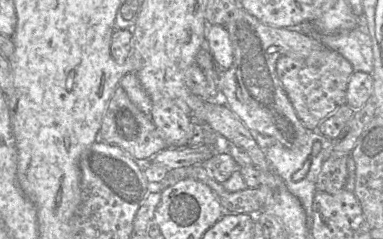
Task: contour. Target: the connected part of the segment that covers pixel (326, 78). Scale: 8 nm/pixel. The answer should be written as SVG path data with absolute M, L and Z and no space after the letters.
M331 49L315 52L305 61L281 56L275 70L299 120L308 130L317 130L322 120L346 104L347 85L354 72L351 64Z

